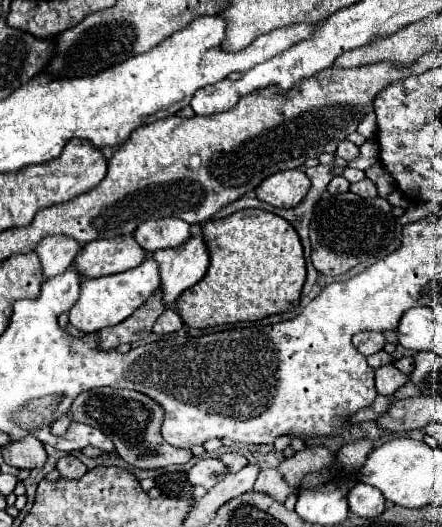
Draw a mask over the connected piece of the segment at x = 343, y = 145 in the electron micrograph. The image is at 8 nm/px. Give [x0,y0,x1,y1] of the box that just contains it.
[337,139,359,161]

